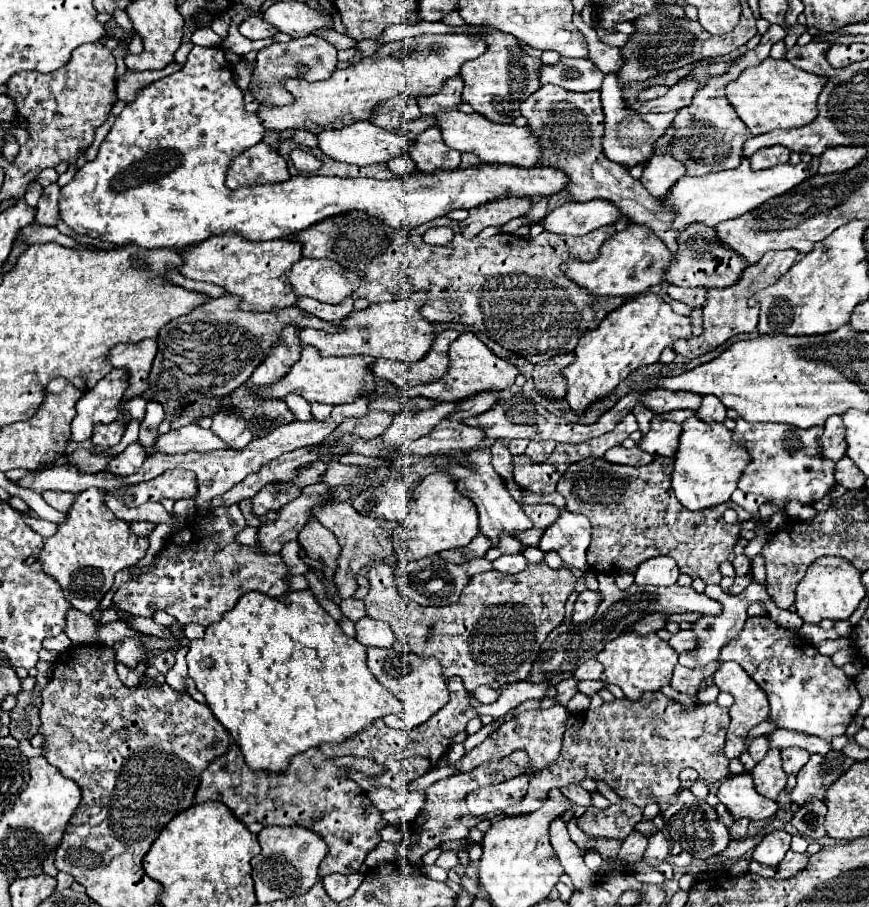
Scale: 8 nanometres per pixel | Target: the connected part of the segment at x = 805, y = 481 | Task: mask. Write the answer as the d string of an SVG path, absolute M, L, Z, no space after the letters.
M736 418L736 430L732 432L732 438L742 444L750 456L752 462L746 466L738 488L744 492L760 494L770 498L770 502L784 506L784 502L792 496L796 496L802 504L810 504L814 500L820 500L830 492L830 488L836 484L834 470L836 462L830 462L820 454L818 440L822 438L822 426L814 426L808 430L786 426L786 424L744 424L742 418Z

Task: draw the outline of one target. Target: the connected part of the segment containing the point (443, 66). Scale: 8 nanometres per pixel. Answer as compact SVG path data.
M420 34L414 38L388 42L382 44L374 56L368 56L346 70L334 70L332 78L320 82L296 78L286 80L284 86L294 96L294 102L286 106L260 104L256 114L266 130L308 130L318 136L318 130L336 130L350 126L350 122L370 120L378 104L398 94L414 98L438 94L448 78L460 74L464 62L474 60L484 52L486 42L468 34Z

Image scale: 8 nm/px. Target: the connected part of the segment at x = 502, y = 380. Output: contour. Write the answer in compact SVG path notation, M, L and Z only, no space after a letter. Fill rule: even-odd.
M466 332L458 338L458 342L452 342L452 346L450 346L450 368L448 368L448 372L438 382L432 382L432 384L426 384L426 386L414 386L414 388L410 388L408 394L400 392L400 398L422 396L422 398L436 400L436 402L462 402L462 400L468 400L468 398L472 398L480 392L510 390L518 374L520 374L520 370L514 364L494 356L472 332Z

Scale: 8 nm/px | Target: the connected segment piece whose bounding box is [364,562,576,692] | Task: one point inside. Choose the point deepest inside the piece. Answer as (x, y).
(491, 636)

